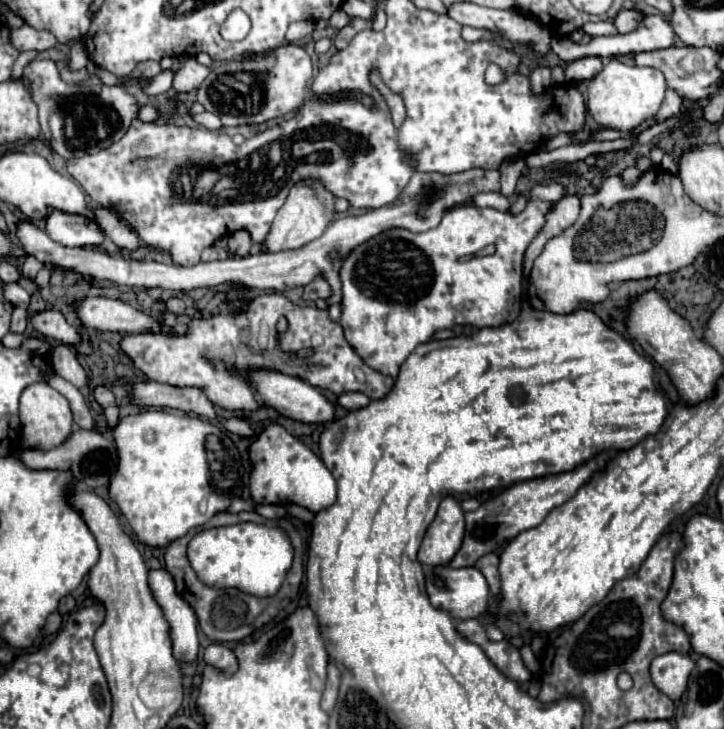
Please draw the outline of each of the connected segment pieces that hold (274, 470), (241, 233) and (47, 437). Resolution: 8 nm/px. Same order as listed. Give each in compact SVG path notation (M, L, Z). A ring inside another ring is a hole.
M269 424L249 446L249 490L255 504L299 504L319 512L335 504L335 478L297 436L291 436L279 424Z
M237 230L229 236L229 250L233 254L239 254L239 256L245 256L249 250L251 250L251 236L247 230Z
M37 382L23 390L21 400L19 400L19 416L21 416L23 448L35 448L35 450L47 452L51 448L61 446L61 442L65 442L71 434L73 418L71 418L69 402L47 382Z

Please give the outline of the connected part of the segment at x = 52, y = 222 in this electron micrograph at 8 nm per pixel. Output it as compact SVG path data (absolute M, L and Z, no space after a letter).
M55 210L47 218L47 228L45 232L59 242L61 246L99 246L105 238L101 228L85 216L73 216L67 212Z

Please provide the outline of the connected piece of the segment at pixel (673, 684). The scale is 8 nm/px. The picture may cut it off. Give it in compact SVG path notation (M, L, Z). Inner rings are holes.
M679 652L661 654L651 662L653 684L671 700L679 700L687 688L687 680L693 666L695 662Z

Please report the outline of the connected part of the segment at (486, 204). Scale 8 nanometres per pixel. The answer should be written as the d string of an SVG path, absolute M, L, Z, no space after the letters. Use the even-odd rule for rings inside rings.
M483 192L483 194L477 194L473 198L473 204L479 206L479 208L493 208L493 210L507 212L509 206L511 206L511 200L507 200L499 192Z

